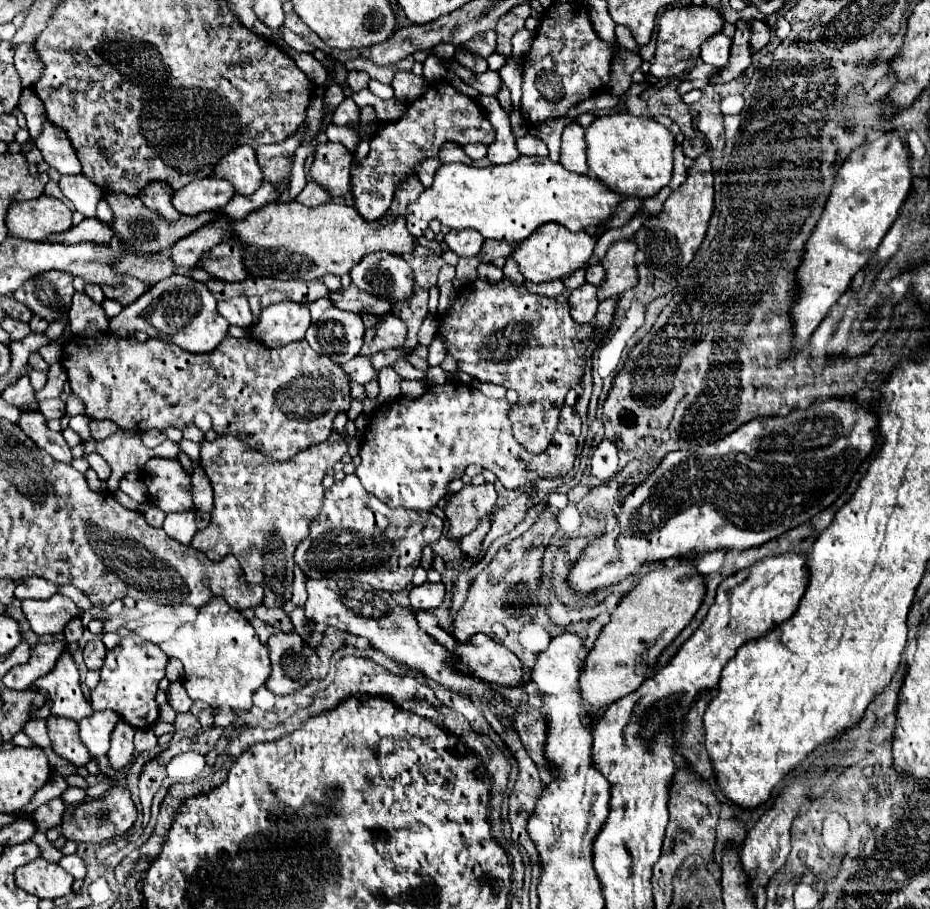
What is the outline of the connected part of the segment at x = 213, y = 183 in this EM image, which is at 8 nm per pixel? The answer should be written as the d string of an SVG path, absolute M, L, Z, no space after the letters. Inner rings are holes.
M207 177L197 179L173 193L173 207L183 215L197 215L201 211L223 209L233 197L233 185L225 179Z

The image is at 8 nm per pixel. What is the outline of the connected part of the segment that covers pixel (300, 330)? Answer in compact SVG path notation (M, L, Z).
M281 301L261 311L259 323L251 327L251 337L269 349L285 347L291 341L303 339L311 325L309 309L295 301Z

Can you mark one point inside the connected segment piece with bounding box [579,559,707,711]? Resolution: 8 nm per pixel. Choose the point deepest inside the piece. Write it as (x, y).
(663, 603)

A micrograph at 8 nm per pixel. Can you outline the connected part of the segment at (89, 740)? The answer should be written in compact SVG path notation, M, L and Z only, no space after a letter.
M101 711L93 713L91 717L85 717L79 721L79 735L81 741L87 745L89 753L97 759L107 755L109 751L109 737L115 729L119 717L113 711Z

